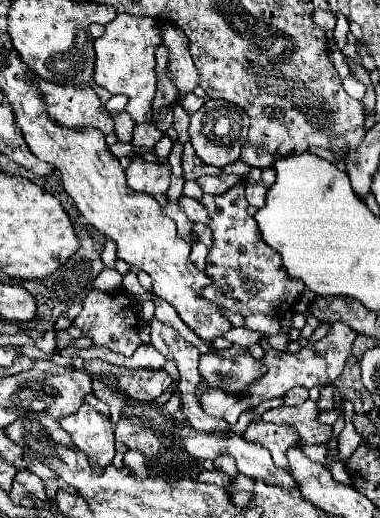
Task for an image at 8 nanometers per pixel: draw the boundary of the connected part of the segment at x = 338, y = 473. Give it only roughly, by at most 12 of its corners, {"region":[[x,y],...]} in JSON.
{"region":[[344,463],[331,464],[328,470],[342,484],[353,486]]}

